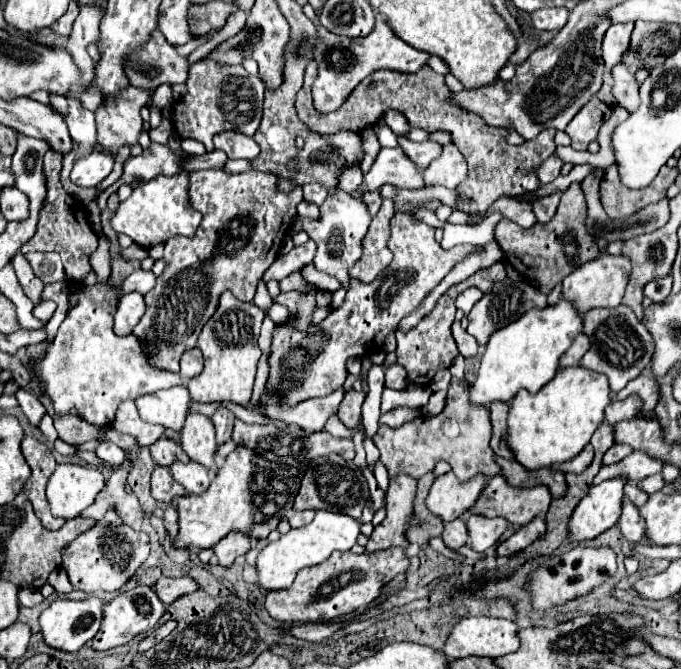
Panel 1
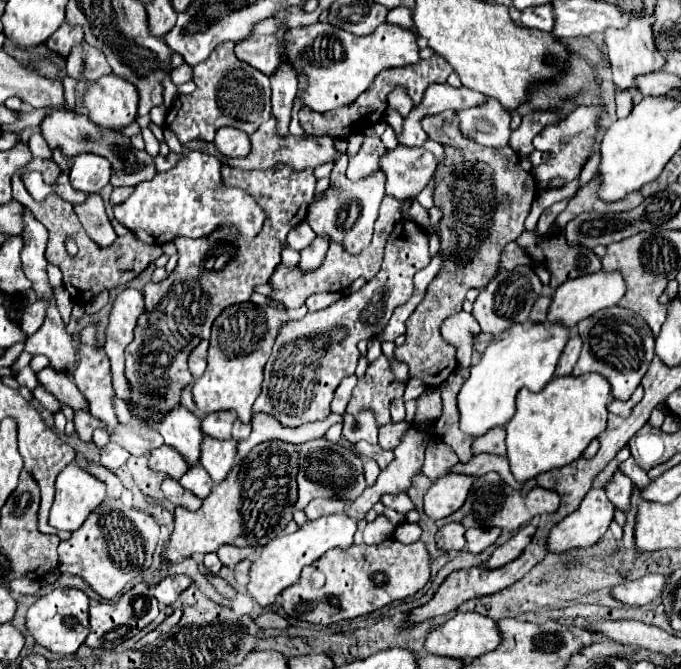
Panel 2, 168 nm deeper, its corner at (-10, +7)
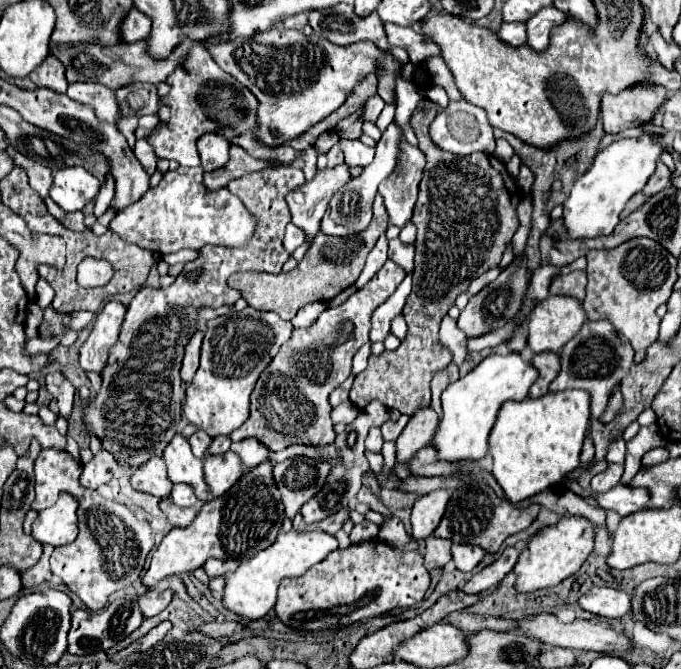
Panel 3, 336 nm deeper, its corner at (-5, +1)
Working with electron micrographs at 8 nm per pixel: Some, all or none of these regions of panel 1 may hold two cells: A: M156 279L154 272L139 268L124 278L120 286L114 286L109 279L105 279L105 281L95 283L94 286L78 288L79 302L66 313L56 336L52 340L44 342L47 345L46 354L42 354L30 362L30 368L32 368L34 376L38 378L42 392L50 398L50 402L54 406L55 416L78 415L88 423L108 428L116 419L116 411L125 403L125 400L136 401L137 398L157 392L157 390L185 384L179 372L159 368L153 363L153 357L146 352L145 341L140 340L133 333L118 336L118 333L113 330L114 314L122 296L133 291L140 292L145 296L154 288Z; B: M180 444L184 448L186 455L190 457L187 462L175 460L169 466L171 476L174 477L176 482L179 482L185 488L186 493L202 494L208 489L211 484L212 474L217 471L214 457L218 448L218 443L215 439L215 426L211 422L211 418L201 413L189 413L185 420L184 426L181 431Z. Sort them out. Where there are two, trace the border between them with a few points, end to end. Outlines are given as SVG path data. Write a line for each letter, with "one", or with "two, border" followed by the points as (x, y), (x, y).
A: one
B: two, border (190, 459), (202, 463), (213, 472)

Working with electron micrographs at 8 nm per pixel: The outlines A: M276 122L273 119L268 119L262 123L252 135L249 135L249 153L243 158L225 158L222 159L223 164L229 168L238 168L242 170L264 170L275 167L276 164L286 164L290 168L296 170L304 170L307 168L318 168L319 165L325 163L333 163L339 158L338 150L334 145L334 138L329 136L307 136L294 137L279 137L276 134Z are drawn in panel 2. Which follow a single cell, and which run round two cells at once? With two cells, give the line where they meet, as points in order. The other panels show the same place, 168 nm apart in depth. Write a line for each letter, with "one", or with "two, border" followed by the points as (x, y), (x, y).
A: one

